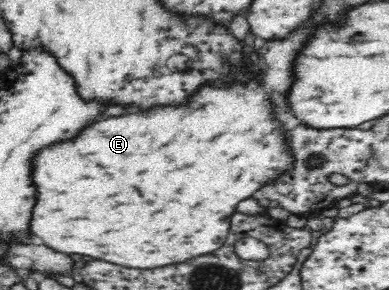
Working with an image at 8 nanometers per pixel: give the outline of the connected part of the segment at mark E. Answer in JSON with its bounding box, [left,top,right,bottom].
[30,27,314,269]

